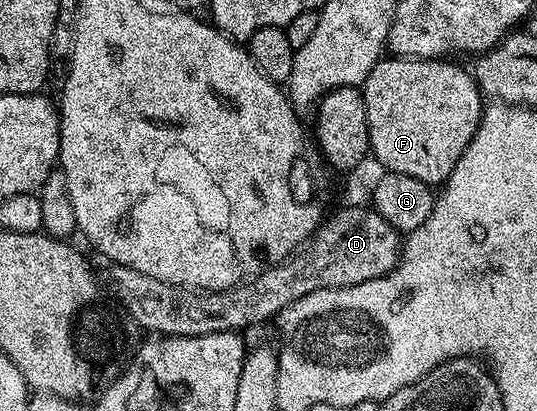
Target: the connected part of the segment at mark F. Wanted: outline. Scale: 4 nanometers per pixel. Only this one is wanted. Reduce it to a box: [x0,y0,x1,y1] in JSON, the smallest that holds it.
[362,56,486,187]

